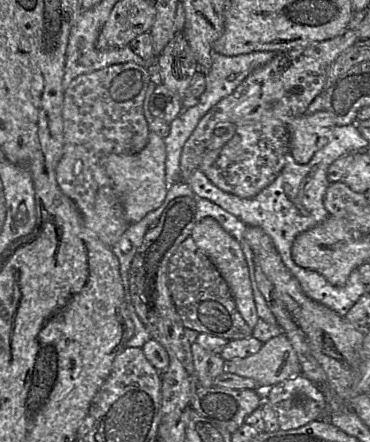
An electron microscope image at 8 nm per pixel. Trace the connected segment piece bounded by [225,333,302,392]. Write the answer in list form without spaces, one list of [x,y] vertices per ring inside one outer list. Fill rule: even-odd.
[[[285,333],[267,340],[255,353],[227,359],[225,370],[254,378],[261,392],[302,374],[297,353]]]

